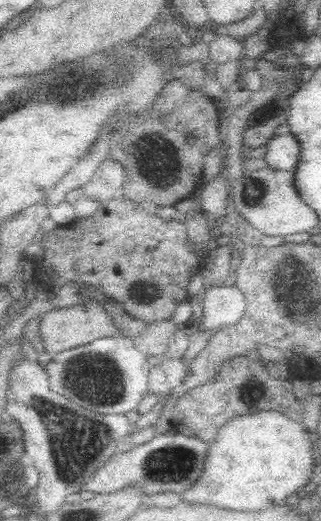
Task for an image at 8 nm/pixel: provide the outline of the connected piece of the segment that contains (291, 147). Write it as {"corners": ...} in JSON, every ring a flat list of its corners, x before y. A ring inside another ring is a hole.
{"corners":[[294,133,274,136,267,141,264,159,273,169,294,170,301,159,302,143]]}

